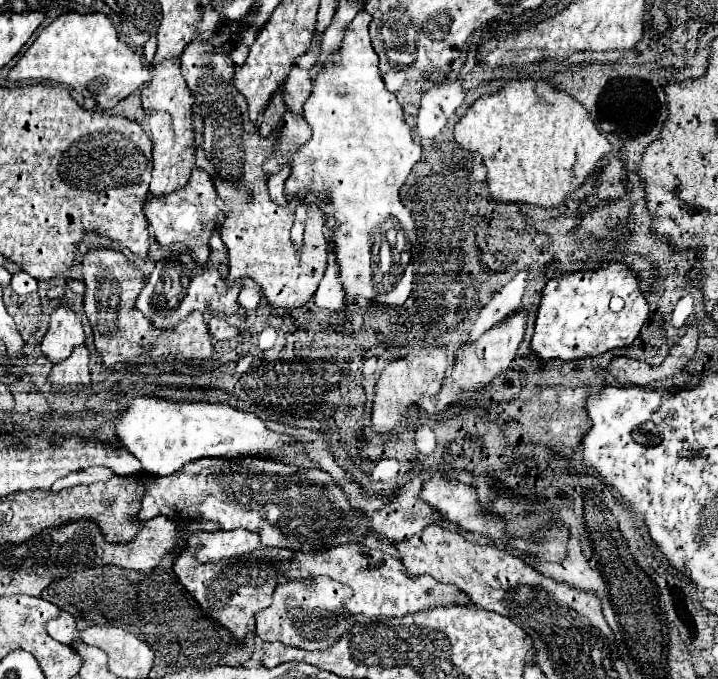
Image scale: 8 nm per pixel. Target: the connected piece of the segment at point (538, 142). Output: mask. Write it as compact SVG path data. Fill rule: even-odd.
M511 81L499 93L481 97L455 125L455 141L459 147L481 155L487 167L491 201L525 203L543 209L563 205L565 197L581 187L595 173L597 163L611 151L611 143L597 131L589 113L547 81Z

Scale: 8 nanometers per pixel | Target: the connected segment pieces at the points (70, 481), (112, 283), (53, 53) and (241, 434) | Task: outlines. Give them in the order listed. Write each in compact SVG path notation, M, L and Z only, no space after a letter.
M91 467L91 469L85 469L85 471L77 471L77 473L71 473L63 479L59 479L51 489L53 491L59 491L59 489L65 489L65 487L73 487L73 485L79 485L79 483L93 483L93 481L105 481L105 479L111 479L115 477L109 469L105 467Z
M97 249L85 255L85 315L91 323L95 349L101 361L109 367L115 363L141 365L141 363L163 363L179 359L211 359L213 337L205 323L205 317L197 311L189 315L175 331L157 331L141 311L135 309L135 299L143 289L141 271L127 263L127 257L119 251Z
M75 11L59 15L49 27L45 27L39 33L39 39L35 39L33 45L29 45L29 49L19 57L17 65L7 75L7 79L11 83L33 85L33 83L49 81L55 85L71 87L81 95L87 95L91 89L91 97L97 97L99 109L115 107L121 99L125 99L133 91L141 89L149 81L149 77L151 77L151 67L149 69L143 67L141 57L129 45L119 41L117 31L107 15L103 15L103 13L75 13Z
M135 397L129 409L115 419L117 435L151 475L173 475L185 463L201 457L237 457L295 445L289 435L273 433L253 415L225 403L173 403L155 397Z

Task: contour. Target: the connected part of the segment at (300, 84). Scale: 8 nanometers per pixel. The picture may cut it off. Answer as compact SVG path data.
M293 67L291 73L289 73L287 83L283 85L283 103L285 103L285 107L291 113L301 115L303 105L309 99L311 91L313 91L313 85L311 85L311 79L309 79L309 73L301 67Z

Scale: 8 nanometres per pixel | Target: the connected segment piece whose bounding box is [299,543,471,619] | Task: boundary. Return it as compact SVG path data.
M345 543L341 547L331 547L329 551L309 551L301 553L299 571L305 577L327 575L347 587L353 589L353 595L343 603L343 607L353 615L365 615L371 619L389 619L403 617L407 613L425 611L431 607L451 607L451 605L471 605L469 597L457 587L449 587L429 579L429 575L419 575L417 579L409 579L405 575L405 567L395 553L371 549L357 543Z

